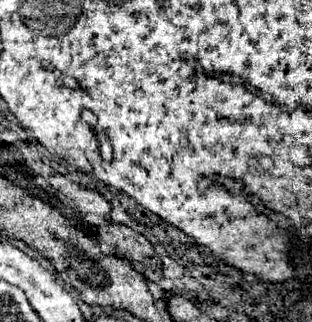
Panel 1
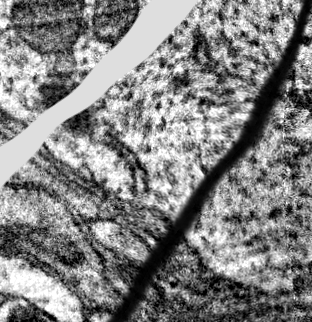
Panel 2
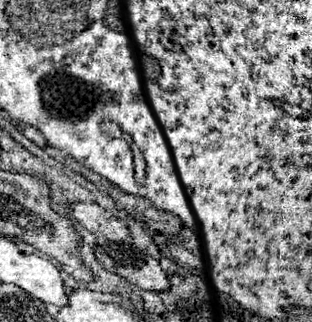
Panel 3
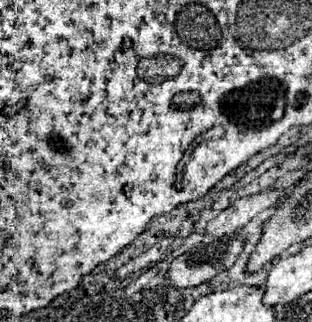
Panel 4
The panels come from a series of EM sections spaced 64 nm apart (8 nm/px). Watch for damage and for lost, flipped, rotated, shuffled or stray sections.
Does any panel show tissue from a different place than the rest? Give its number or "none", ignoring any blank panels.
none

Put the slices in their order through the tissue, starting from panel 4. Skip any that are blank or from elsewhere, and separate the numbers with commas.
4, 3, 2, 1

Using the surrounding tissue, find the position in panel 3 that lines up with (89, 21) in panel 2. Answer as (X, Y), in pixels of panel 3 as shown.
(100, 9)

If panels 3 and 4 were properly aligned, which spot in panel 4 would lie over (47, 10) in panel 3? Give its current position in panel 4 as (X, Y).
(271, 17)

